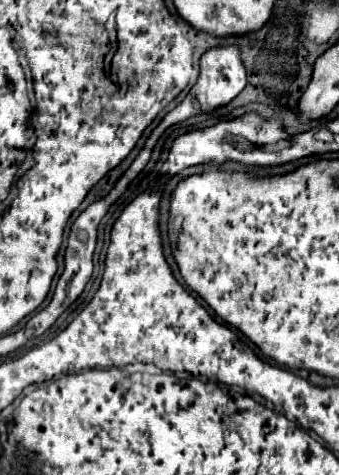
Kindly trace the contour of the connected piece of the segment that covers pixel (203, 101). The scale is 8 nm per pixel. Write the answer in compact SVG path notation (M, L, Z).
M237 44L209 48L201 56L201 72L199 72L199 78L197 78L193 90L187 94L187 98L183 102L179 102L177 108L173 108L173 112L179 112L179 122L181 122L197 112L225 106L245 88L245 84L247 84L247 70L241 60L241 48Z

